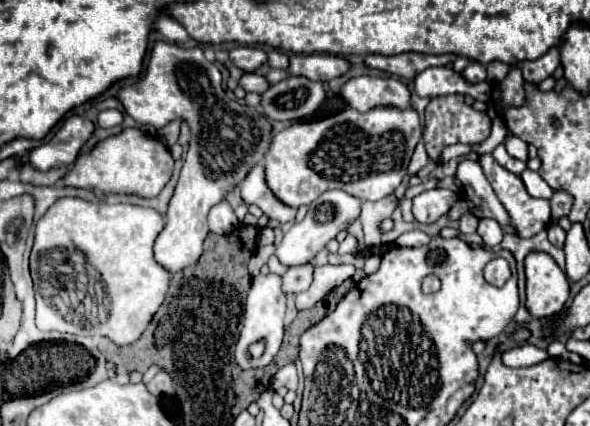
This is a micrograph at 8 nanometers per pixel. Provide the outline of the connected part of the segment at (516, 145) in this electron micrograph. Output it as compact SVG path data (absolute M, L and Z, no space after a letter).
M510 133L510 135L504 139L504 145L506 145L506 151L508 151L512 157L522 159L522 161L528 159L528 143L522 141L520 137L516 137L516 135Z

